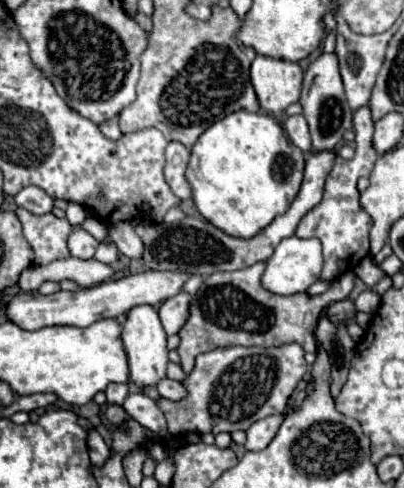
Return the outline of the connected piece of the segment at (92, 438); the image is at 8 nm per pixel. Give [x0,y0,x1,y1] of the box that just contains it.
[87,429,109,465]

